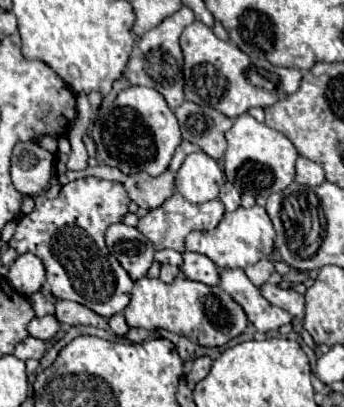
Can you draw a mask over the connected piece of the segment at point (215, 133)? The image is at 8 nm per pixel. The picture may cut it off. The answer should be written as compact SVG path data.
M189 101L179 105L175 115L179 119L183 139L199 145L215 161L221 161L227 147L223 133L233 125L233 121L211 107L195 105Z

